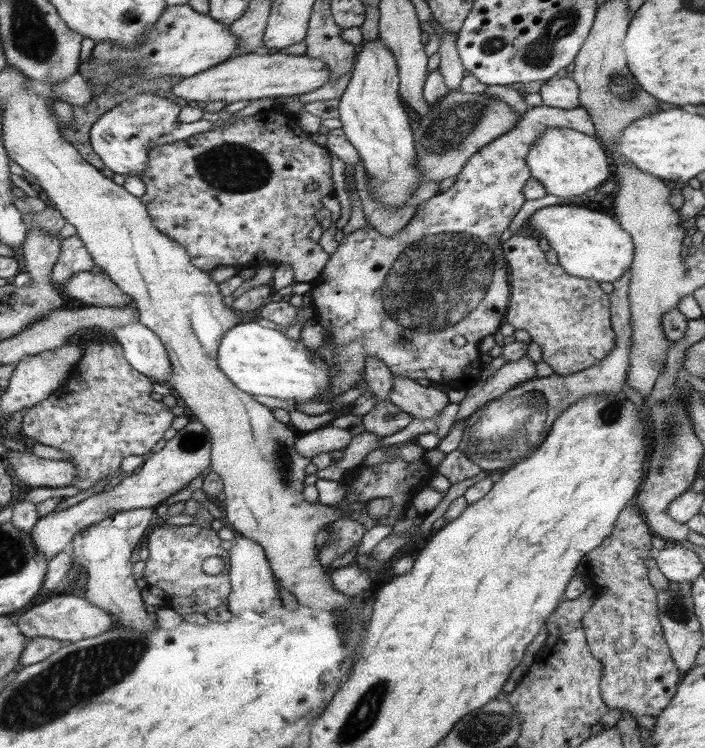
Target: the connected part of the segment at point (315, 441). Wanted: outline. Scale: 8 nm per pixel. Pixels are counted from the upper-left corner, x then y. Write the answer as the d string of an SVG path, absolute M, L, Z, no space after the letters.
M327 424L325 428L313 430L313 432L303 432L301 436L297 434L297 452L301 452L303 458L321 454L321 452L333 452L333 450L341 450L341 452L349 452L349 444L355 436L351 436L351 430L341 430L341 428L333 428L331 424Z

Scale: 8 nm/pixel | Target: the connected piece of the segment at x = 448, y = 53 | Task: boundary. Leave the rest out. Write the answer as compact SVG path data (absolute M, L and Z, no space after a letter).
M443 30L443 36L439 36L439 74L445 82L445 86L451 90L459 90L461 80L465 78L465 68L459 60L459 52L455 48L455 32L451 30Z

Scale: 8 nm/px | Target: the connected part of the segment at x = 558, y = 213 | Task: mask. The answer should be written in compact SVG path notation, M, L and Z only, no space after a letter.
M561 204L541 208L529 216L523 228L531 230L535 236L545 236L557 254L559 266L569 276L587 278L597 284L615 284L631 268L633 242L629 234L617 224L615 218L589 210L587 206L581 208L579 204Z

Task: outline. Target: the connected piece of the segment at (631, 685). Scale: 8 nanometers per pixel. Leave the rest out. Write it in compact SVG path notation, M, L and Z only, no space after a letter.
M631 504L627 506L615 520L611 534L591 552L585 554L587 558L587 572L591 576L593 590L597 592L597 598L593 606L583 614L581 618L581 628L585 632L587 646L591 650L591 656L601 664L601 682L599 682L599 692L609 708L625 708L629 710L635 718L639 728L653 732L657 726L657 720L661 712L669 706L677 692L677 684L681 682L683 674L679 674L669 646L663 638L663 628L659 624L659 610L657 610L657 590L649 584L647 576L647 566L645 558L649 554L655 554L653 548L649 546L651 540L651 530L643 518L643 514Z

